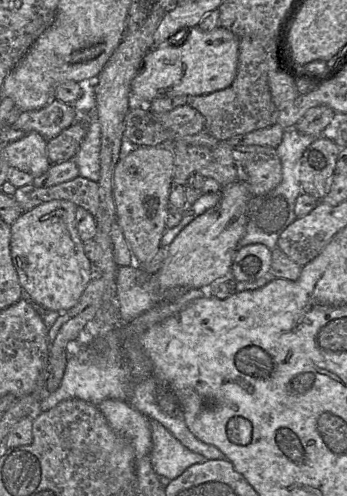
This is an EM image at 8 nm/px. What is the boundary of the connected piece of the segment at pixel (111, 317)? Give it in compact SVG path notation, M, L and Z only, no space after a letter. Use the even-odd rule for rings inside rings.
M115 295L113 303L112 301L108 301L103 306L101 306L95 317L88 321L81 330L76 340L79 345L79 351L77 354L67 357L66 367L59 387L54 392L48 394L42 399L39 405L39 412L47 411L56 406L61 401L73 398L82 399L94 405L98 405L105 399L128 401L133 382L130 379L128 367L125 361L122 359L120 335L117 332L119 323L120 315L118 300Z

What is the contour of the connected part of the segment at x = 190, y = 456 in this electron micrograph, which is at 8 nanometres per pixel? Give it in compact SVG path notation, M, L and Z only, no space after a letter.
M149 419L149 423L152 435L149 458L156 474L173 480L189 466L207 460L202 454L185 447L157 420Z

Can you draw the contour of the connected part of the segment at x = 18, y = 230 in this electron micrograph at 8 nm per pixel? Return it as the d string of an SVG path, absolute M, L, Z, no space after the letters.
M52 200L23 212L11 225L10 254L24 296L31 302L53 311L75 306L94 276L93 264L84 253L83 242L75 225L77 206L67 200Z

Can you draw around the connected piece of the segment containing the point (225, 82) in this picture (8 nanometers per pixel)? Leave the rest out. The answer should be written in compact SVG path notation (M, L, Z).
M198 26L182 28L168 38L168 42L155 49L150 49L143 64L131 82L133 98L152 102L156 98L175 95L207 95L229 87L236 76L240 39L230 30L218 26L212 31L202 31Z

